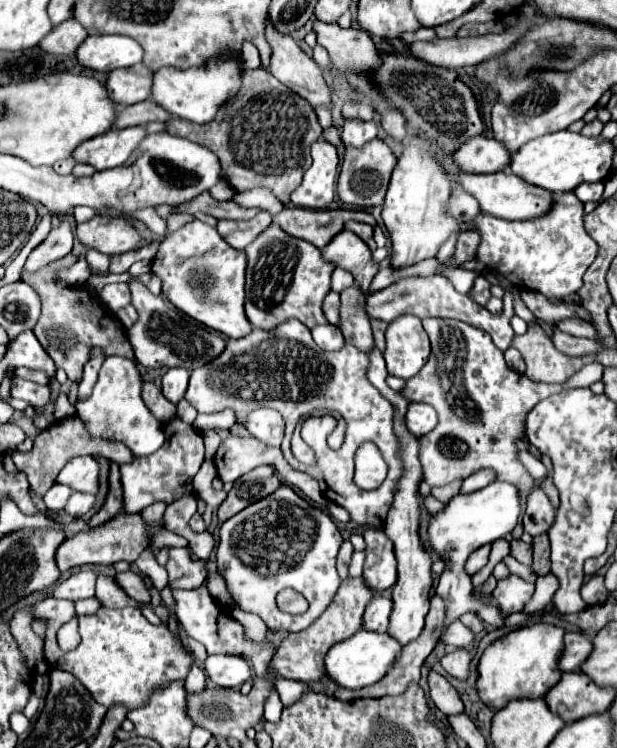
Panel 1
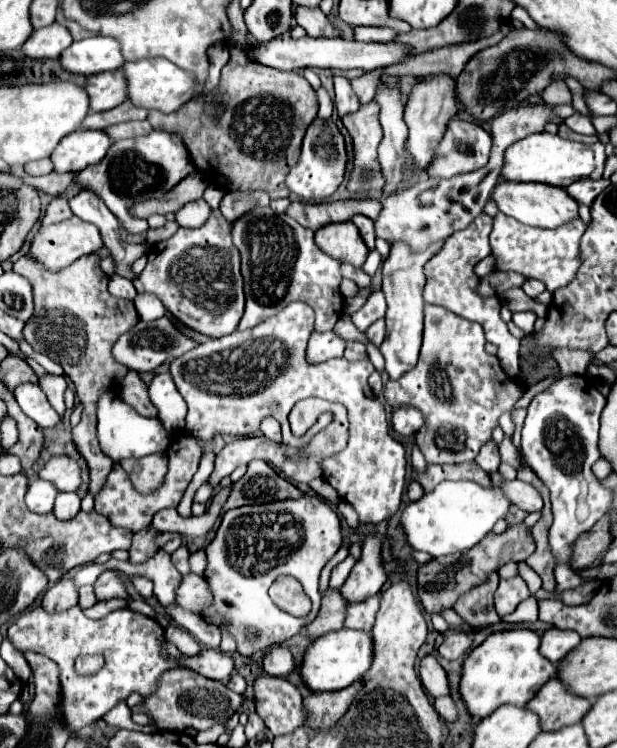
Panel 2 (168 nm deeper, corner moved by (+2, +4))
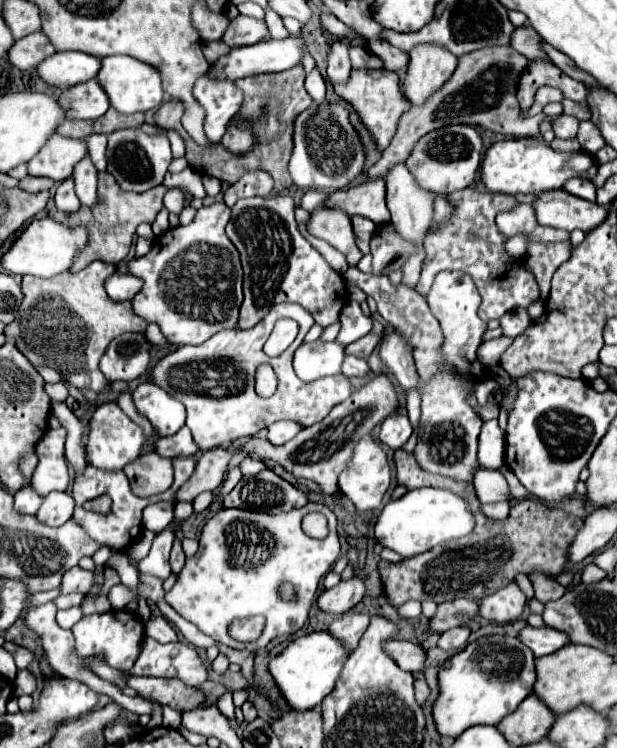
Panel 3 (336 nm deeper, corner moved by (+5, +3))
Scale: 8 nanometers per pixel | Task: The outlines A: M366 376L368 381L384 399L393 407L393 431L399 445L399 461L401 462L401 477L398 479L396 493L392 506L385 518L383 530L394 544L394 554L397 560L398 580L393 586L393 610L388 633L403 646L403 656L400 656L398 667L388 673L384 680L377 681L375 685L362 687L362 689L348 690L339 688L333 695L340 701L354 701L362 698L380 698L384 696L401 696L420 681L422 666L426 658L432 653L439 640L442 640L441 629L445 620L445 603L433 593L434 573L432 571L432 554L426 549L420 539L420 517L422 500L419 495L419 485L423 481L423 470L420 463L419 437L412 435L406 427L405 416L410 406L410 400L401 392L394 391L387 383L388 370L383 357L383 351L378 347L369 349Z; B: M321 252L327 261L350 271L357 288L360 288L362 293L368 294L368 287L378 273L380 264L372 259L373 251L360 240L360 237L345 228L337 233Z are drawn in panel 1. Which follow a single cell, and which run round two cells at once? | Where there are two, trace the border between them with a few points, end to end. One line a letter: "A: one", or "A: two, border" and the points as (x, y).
A: two, border (432, 592), (424, 617), (424, 624), (419, 635), (403, 646)
B: one

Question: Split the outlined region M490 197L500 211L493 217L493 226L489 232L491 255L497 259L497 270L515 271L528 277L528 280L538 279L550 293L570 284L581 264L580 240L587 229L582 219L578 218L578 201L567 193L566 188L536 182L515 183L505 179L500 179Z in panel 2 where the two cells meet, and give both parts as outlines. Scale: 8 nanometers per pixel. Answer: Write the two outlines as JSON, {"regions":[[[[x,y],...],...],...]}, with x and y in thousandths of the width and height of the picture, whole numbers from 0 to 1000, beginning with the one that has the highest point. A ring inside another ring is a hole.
{"regions":[[[[810,239],[794,263],[806,273],[810,283],[851,298],[851,301],[861,301],[861,303],[900,306],[900,303],[921,299],[938,290],[937,269],[919,258],[917,251],[904,251],[900,247],[869,243],[835,245]]],[[[809,283],[799,290],[799,302],[793,310],[796,341],[806,346],[806,361],[835,362],[856,370],[856,374],[872,373],[883,380],[885,388],[898,392],[908,384],[924,380],[937,364],[942,353],[940,321],[950,306],[940,291],[900,306],[877,306],[851,301]]]]}

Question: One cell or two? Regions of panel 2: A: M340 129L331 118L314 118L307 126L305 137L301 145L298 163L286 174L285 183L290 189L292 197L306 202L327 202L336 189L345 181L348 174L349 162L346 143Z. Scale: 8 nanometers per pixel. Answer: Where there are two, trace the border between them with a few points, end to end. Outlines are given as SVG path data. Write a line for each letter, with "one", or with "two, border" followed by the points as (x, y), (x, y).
A: one

